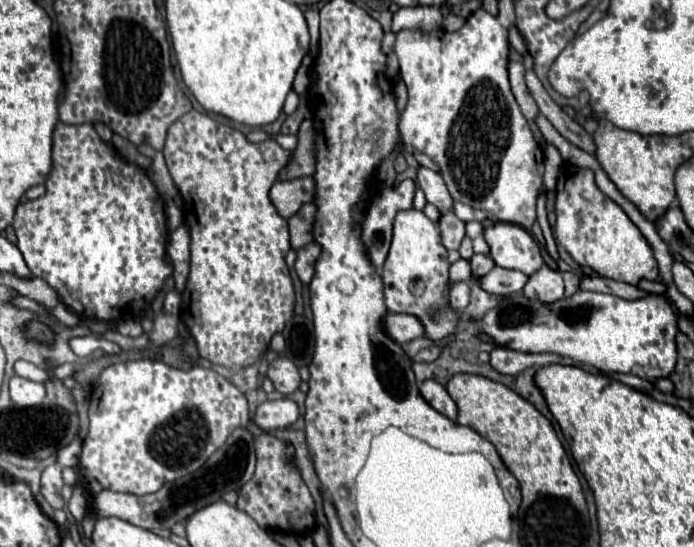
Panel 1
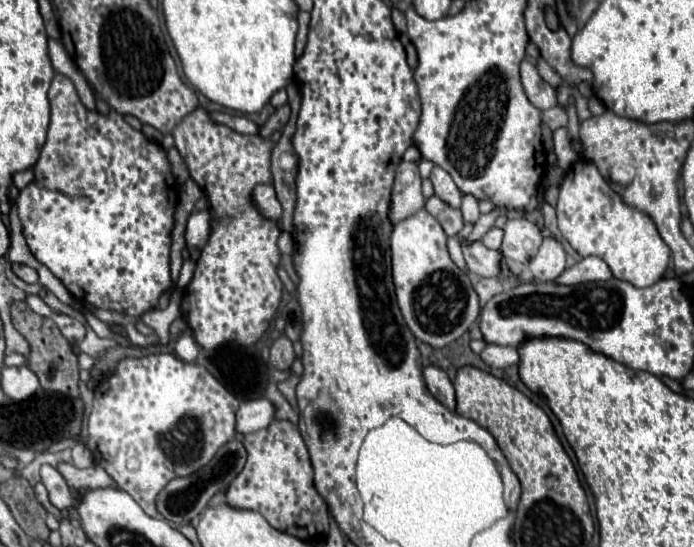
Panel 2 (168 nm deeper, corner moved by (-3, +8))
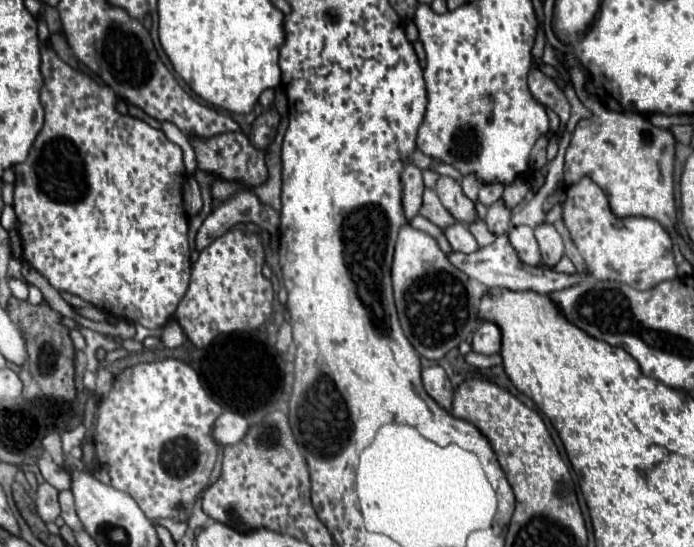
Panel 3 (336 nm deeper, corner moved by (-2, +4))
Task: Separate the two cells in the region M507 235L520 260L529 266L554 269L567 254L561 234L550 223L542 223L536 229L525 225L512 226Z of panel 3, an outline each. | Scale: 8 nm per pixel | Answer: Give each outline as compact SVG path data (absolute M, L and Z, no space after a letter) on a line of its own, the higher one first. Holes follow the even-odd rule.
M542 223L534 229L534 233L541 252L542 267L554 269L554 266L567 254L561 234L550 223Z
M525 225L512 226L507 233L510 245L518 253L520 260L529 266L541 265L541 252L534 229Z

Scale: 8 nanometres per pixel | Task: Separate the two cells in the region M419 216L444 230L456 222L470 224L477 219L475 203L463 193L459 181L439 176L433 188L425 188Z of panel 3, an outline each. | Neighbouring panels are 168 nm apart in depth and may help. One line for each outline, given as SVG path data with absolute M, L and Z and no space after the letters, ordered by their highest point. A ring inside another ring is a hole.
M439 176L433 190L436 191L438 199L446 210L458 222L470 224L477 219L475 203L466 198L459 181L454 180L450 176Z
M433 188L424 189L423 203L420 207L419 216L430 220L430 222L433 222L433 224L436 224L442 230L449 228L457 222L454 216L450 215L450 212L440 202Z

